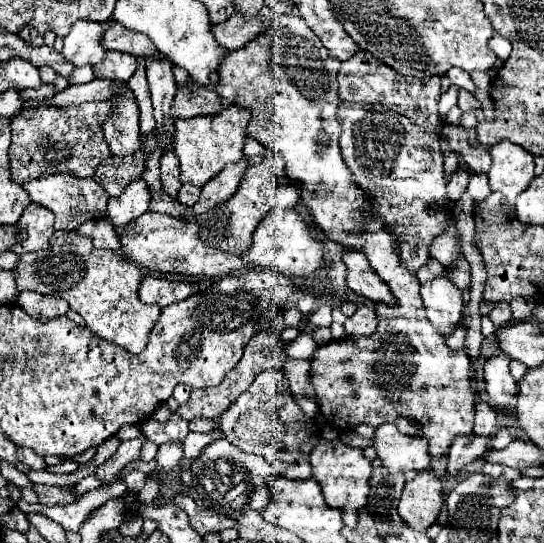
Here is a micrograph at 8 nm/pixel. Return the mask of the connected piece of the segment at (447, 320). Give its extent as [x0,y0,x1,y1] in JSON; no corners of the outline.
[420,277,462,335]

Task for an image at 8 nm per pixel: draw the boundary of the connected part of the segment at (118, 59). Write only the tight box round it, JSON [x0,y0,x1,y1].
[94,51,138,81]

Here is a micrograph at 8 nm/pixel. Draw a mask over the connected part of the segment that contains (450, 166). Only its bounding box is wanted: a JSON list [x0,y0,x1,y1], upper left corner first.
[444,151,464,183]

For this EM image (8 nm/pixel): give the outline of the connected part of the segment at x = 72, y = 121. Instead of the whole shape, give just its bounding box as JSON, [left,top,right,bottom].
[10,101,114,183]

